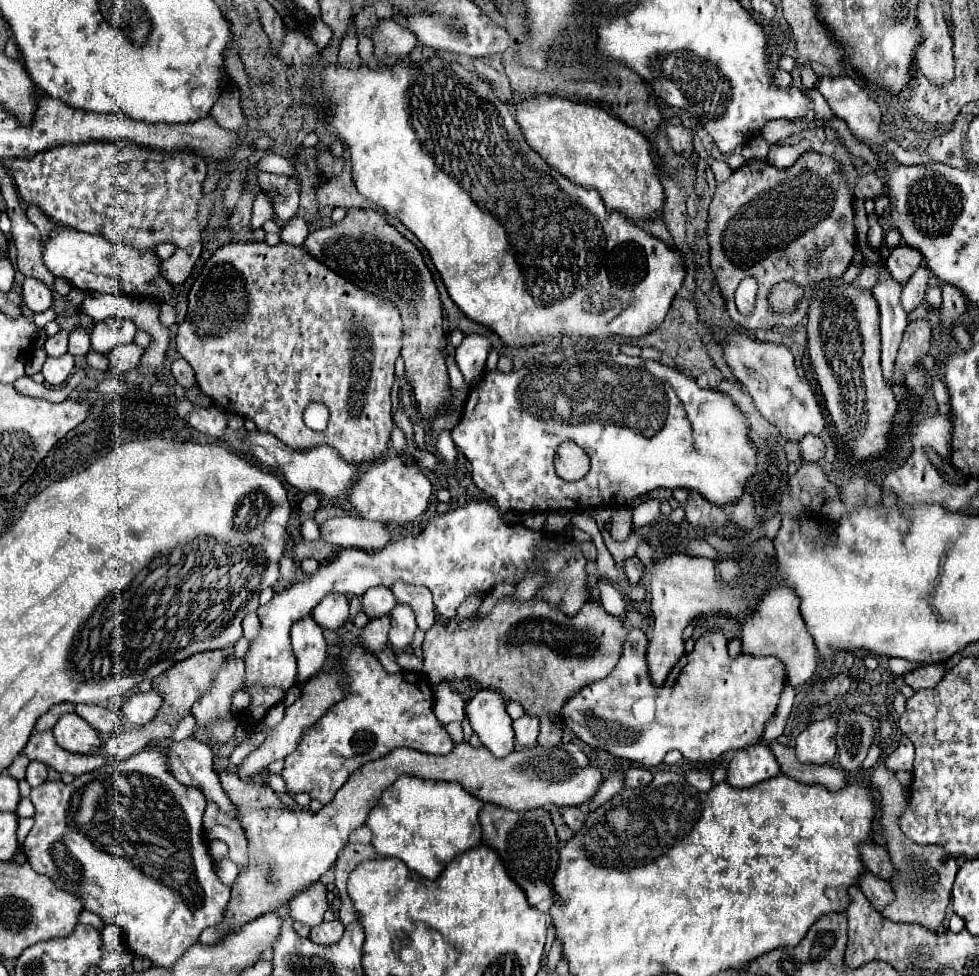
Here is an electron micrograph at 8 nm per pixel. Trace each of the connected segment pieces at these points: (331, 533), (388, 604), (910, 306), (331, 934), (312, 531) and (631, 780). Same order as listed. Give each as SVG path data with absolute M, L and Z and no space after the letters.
M333 517L321 525L321 541L335 549L383 549L389 539L389 525L377 525L377 521L361 521L361 517Z
M373 587L365 595L361 595L361 609L369 619L389 615L395 605L397 601L387 587Z
M919 267L913 277L903 285L903 293L901 293L901 305L905 309L905 313L911 313L913 309L917 309L923 301L925 301L925 291L927 291L927 281L929 281L931 273L923 267Z
M335 919L335 921L331 921L331 923L321 923L321 925L317 925L317 927L313 927L311 929L311 935L309 935L309 939L313 941L313 943L317 943L317 945L335 945L335 943L339 943L341 941L341 937L343 937L343 923L339 921L339 919Z
M309 517L309 519L301 525L301 535L303 535L303 539L317 539L317 535L319 535L319 525L315 523L313 517Z
M631 767L625 775L625 785L627 787L641 787L641 785L649 785L653 779L651 771L645 767Z

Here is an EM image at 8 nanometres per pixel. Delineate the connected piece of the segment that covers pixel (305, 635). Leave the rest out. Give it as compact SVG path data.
M311 619L297 621L291 629L291 643L297 657L297 679L307 681L317 675L327 661L327 641L323 637L323 629Z

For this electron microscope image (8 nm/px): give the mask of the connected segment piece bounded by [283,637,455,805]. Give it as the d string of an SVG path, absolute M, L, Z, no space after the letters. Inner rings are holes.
M343 637L339 643L339 665L345 669L343 675L345 679L345 697L335 703L319 721L309 729L305 735L305 741L297 747L297 753L291 753L285 759L285 769L283 769L283 779L289 787L291 793L309 793L311 799L317 799L321 805L331 803L335 793L347 783L347 779L365 763L375 761L379 757L385 757L397 747L411 747L423 753L431 755L447 755L453 749L453 741L443 725L437 725L437 719L433 717L433 691L429 687L429 681L421 673L397 673L389 675L377 657L357 645L353 637Z

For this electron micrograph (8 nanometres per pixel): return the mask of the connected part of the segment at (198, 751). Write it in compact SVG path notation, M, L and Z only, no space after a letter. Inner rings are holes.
M195 737L173 741L167 747L167 765L177 781L201 789L201 793L209 801L217 803L223 813L233 819L239 817L239 809L225 795L219 783L219 775L213 771L213 751L207 743Z

